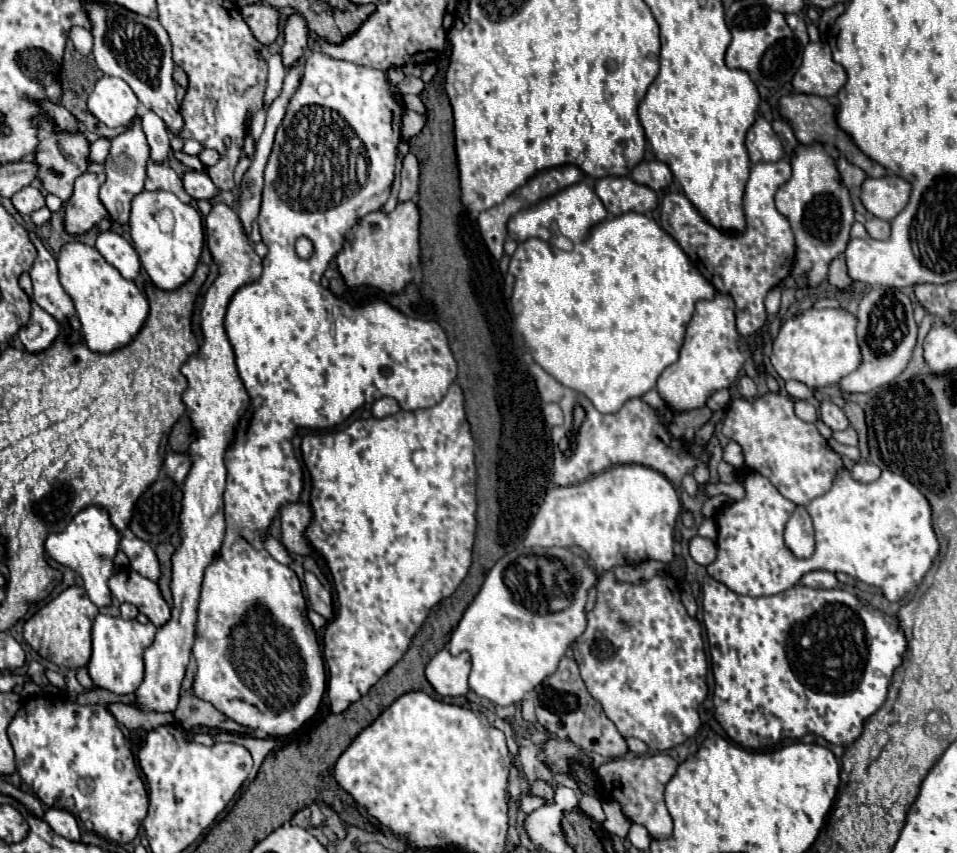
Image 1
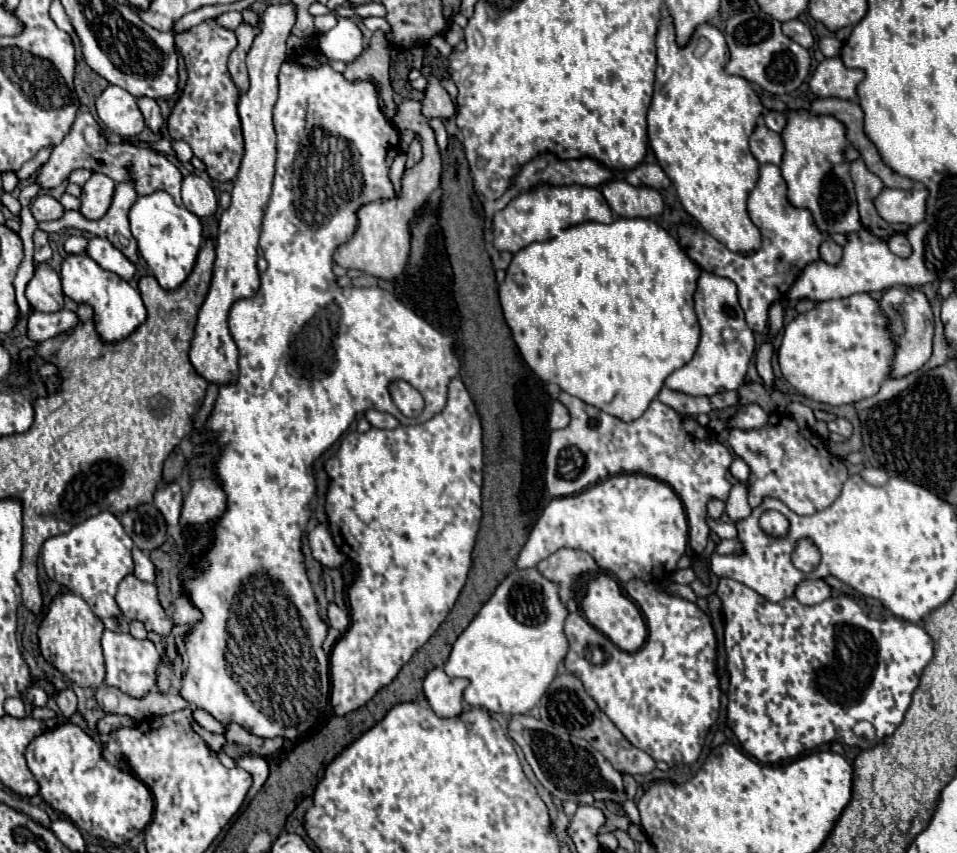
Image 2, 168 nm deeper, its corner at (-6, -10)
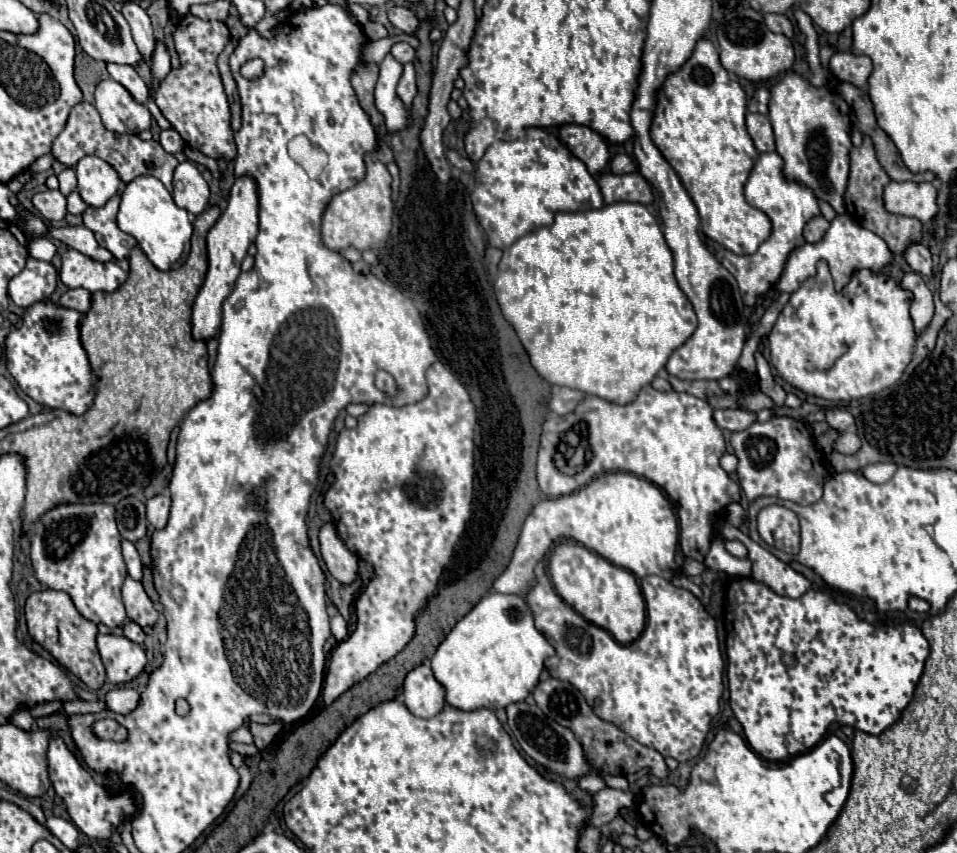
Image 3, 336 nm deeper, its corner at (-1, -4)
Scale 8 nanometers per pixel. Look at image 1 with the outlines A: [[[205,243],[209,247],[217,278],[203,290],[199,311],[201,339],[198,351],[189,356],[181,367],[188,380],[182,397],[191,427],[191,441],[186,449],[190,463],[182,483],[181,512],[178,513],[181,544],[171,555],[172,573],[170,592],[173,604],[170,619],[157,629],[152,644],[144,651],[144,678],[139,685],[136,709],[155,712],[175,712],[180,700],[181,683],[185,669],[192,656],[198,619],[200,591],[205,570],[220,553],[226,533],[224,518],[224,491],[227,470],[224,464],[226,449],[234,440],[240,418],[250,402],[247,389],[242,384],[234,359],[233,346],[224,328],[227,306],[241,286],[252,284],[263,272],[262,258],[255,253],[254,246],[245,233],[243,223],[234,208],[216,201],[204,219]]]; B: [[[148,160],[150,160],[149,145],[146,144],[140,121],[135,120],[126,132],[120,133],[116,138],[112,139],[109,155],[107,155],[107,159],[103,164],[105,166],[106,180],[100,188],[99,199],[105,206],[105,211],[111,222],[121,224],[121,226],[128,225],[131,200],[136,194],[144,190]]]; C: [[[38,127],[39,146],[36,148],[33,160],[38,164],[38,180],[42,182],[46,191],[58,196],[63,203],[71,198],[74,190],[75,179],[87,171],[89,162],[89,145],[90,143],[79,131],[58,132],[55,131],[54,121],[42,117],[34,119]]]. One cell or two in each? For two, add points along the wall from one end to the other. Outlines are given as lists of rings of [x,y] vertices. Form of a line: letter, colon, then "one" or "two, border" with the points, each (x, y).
A: one
B: one
C: one

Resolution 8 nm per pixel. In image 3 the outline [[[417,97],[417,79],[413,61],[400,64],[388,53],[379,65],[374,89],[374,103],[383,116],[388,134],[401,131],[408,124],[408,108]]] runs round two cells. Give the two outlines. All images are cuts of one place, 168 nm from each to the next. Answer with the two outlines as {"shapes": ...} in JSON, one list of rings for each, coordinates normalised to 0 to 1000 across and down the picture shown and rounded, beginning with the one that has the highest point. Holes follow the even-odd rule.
{"shapes":[[[[405,62],[396,76],[396,89],[391,104],[391,121],[400,136],[405,157],[419,154],[426,145],[426,127],[416,114],[415,98],[420,89],[421,75]]],[[[432,72],[421,76],[420,89],[418,89],[415,98],[415,110],[425,127],[428,125],[432,116],[436,114],[436,93]]]]}

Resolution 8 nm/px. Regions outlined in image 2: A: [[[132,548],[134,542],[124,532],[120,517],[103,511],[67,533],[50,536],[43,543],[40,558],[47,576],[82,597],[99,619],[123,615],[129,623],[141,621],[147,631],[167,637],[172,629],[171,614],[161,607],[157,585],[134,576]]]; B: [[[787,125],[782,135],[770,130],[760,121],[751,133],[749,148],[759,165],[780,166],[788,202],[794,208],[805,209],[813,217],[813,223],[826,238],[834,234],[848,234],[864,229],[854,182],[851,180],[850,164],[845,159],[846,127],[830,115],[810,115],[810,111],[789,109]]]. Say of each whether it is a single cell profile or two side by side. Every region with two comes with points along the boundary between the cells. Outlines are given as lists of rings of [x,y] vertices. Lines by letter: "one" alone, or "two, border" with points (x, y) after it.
A: two, border (132, 573), (129, 573), (118, 584), (116, 590), (115, 601), (122, 614)
B: two, border (782, 135), (783, 152), (780, 165)

